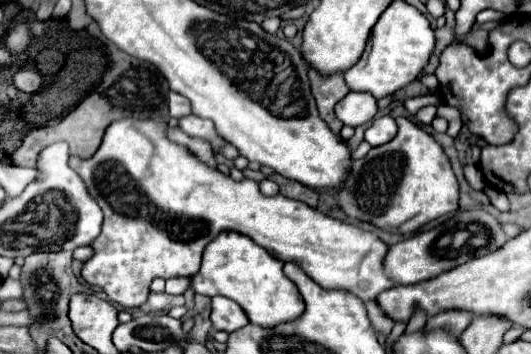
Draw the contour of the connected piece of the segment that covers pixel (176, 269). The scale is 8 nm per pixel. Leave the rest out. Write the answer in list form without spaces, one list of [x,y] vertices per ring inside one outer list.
[[[125,118],[125,120],[115,120],[113,124],[109,124],[109,128],[105,130],[105,136],[103,136],[103,142],[101,142],[101,148],[97,150],[97,154],[93,154],[89,160],[79,160],[79,158],[71,158],[69,160],[69,166],[83,178],[83,182],[87,184],[87,190],[91,194],[91,198],[101,206],[103,214],[105,214],[105,220],[103,220],[103,230],[101,234],[95,238],[95,242],[91,244],[93,250],[95,250],[95,256],[91,260],[87,260],[83,264],[83,270],[81,270],[81,276],[87,284],[91,286],[99,286],[103,288],[103,292],[109,296],[111,302],[123,306],[123,308],[139,308],[141,304],[145,304],[147,296],[149,296],[149,284],[153,282],[153,278],[175,278],[175,276],[193,276],[199,266],[201,266],[201,254],[203,254],[203,248],[223,230],[235,230],[235,232],[241,232],[249,238],[253,238],[259,246],[263,246],[265,250],[269,250],[275,258],[283,260],[283,262],[297,262],[317,284],[321,284],[323,288],[341,288],[341,290],[349,290],[353,292],[355,296],[359,296],[363,302],[371,302],[377,294],[381,294],[383,290],[389,290],[393,284],[393,280],[389,280],[389,276],[385,276],[385,268],[383,268],[383,256],[385,252],[389,250],[389,246],[375,234],[375,232],[369,232],[369,230],[363,230],[355,224],[347,224],[347,222],[339,222],[311,206],[307,206],[305,202],[299,202],[299,200],[291,200],[287,196],[263,196],[257,188],[257,182],[255,180],[247,180],[243,178],[241,182],[233,182],[227,174],[221,174],[219,170],[215,168],[209,168],[205,164],[201,164],[201,160],[197,160],[197,156],[193,156],[187,148],[181,148],[181,144],[173,144],[167,136],[167,124],[159,122],[159,120],[133,120],[133,118]]]

